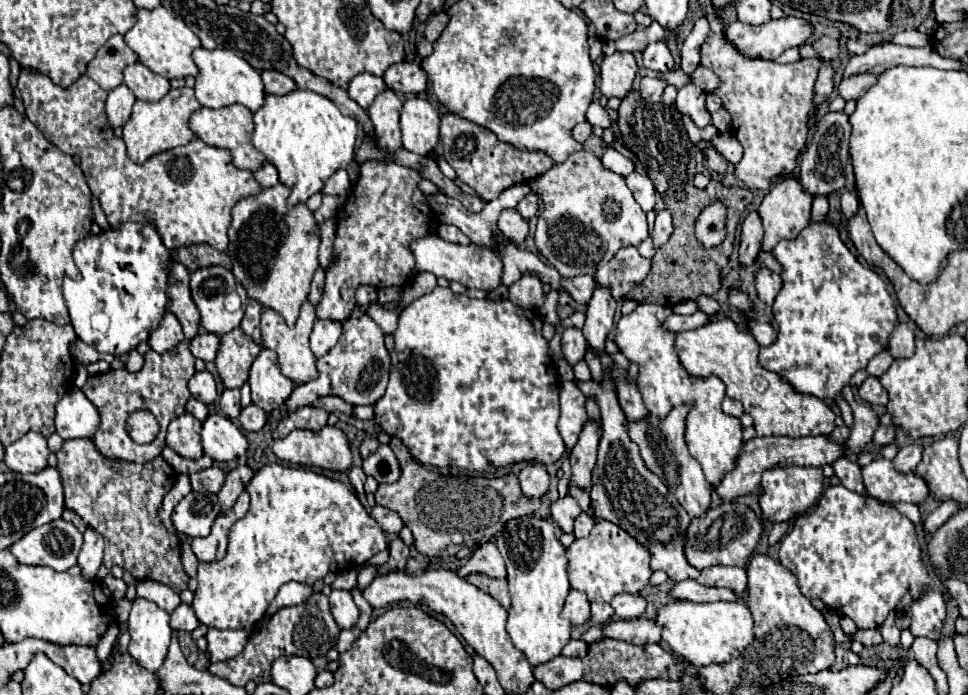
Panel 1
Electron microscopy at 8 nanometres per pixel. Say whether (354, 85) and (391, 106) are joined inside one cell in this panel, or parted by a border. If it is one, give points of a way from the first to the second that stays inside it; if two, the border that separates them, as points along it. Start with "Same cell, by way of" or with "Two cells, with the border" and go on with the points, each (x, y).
Two cells, with the border (367, 111), (369, 109), (369, 106), (373, 104), (373, 100), (375, 100), (375, 98), (379, 94), (381, 94), (381, 92), (384, 92), (388, 89)

